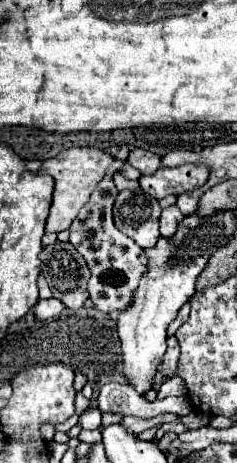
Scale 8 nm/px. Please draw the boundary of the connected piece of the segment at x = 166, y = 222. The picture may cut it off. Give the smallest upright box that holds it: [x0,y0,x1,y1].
[161,204,185,236]

